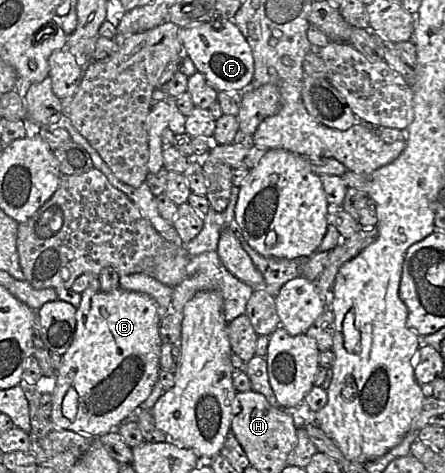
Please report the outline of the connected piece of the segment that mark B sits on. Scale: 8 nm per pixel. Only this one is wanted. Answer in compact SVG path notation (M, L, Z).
M121 288L112 292L85 289L76 310L73 341L55 377L51 422L97 438L130 420L159 380L160 323L160 308L147 294Z

